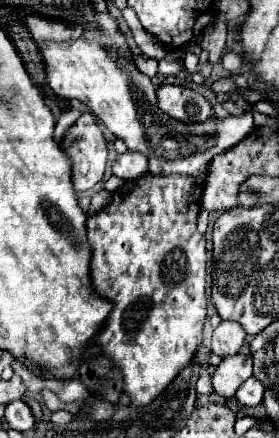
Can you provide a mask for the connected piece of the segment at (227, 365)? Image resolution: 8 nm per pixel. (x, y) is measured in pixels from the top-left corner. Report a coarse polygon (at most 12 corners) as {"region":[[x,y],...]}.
{"region":[[249,355],[225,357],[213,389],[229,399],[253,375]]}

